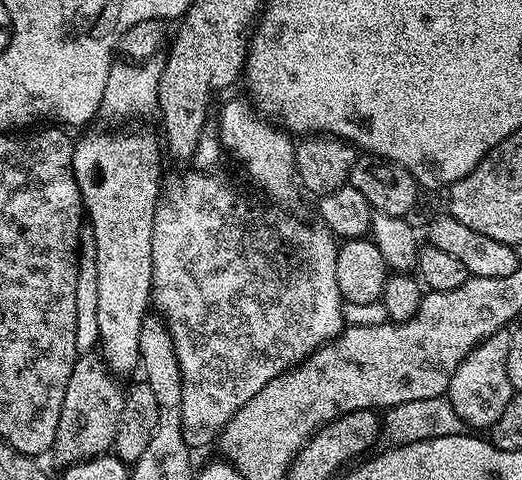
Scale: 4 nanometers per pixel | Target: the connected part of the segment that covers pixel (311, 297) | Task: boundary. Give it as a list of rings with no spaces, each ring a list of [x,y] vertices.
[[[189,171],[182,177],[173,177],[164,182],[161,195],[157,199],[155,207],[155,219],[153,220],[153,230],[151,231],[151,263],[153,264],[153,296],[152,304],[155,306],[156,312],[159,314],[165,326],[169,329],[169,334],[175,345],[175,355],[179,359],[179,371],[181,372],[181,386],[183,387],[183,407],[181,414],[183,415],[183,439],[189,444],[190,450],[197,451],[204,445],[209,445],[218,440],[222,427],[235,415],[235,411],[239,411],[239,407],[243,407],[243,403],[247,403],[247,399],[255,399],[255,395],[259,395],[259,391],[263,391],[263,387],[267,387],[267,383],[271,383],[271,379],[275,379],[275,375],[283,375],[287,370],[295,368],[296,365],[302,364],[305,358],[310,357],[313,352],[321,345],[326,345],[328,341],[334,341],[335,338],[345,328],[347,322],[345,320],[345,310],[343,302],[339,295],[339,282],[335,280],[335,259],[337,258],[338,238],[333,236],[333,232],[326,229],[320,223],[308,225],[305,221],[300,221],[297,217],[292,217],[289,213],[284,213],[281,209],[272,209],[269,205],[260,205],[257,201],[252,201],[247,194],[241,189],[236,189],[231,182],[225,177],[220,177],[220,172],[214,171],[210,173],[201,173]]]

